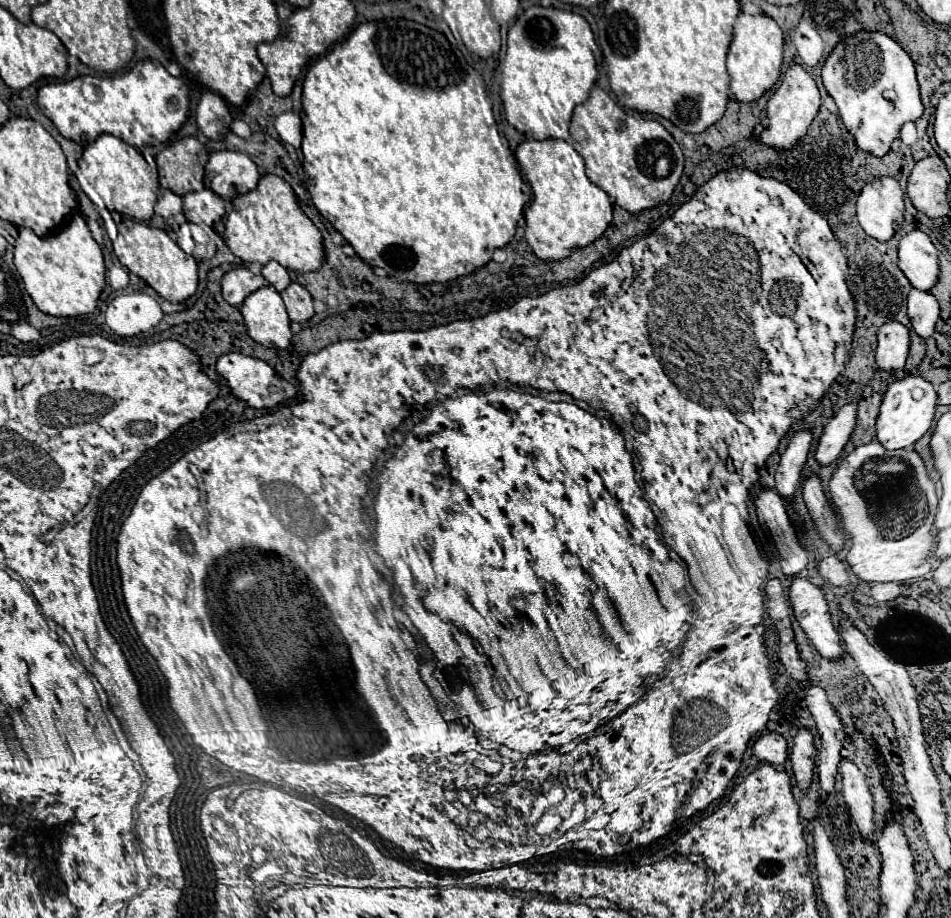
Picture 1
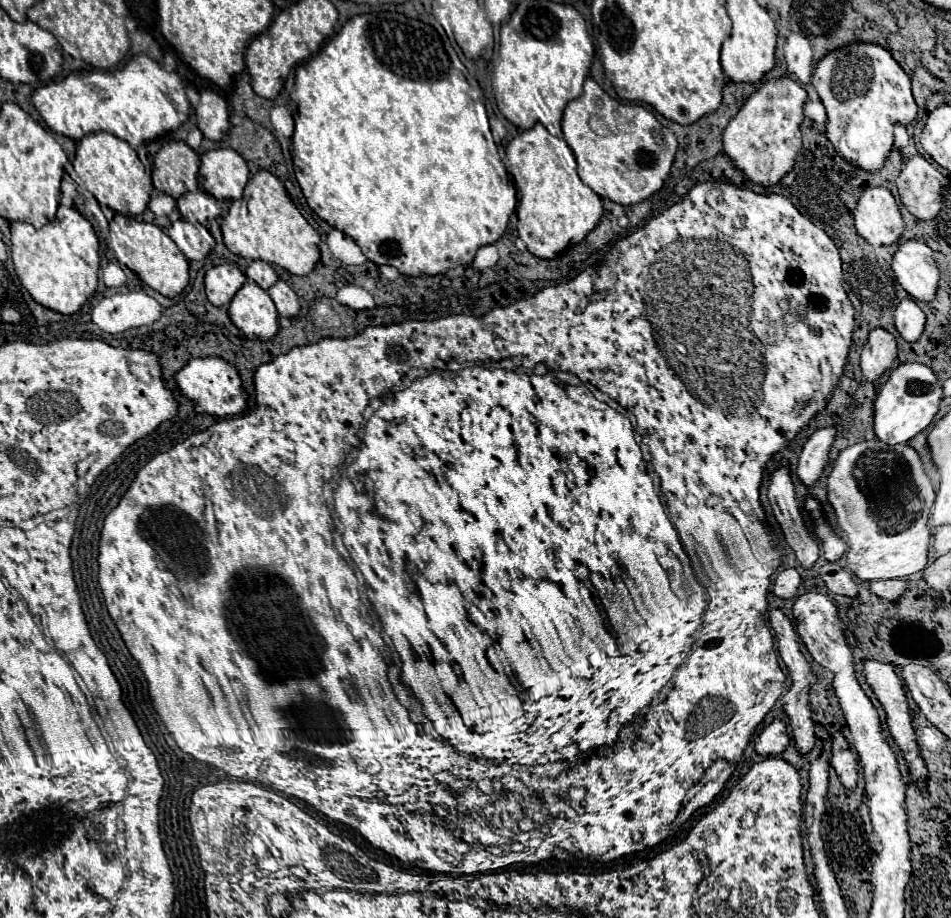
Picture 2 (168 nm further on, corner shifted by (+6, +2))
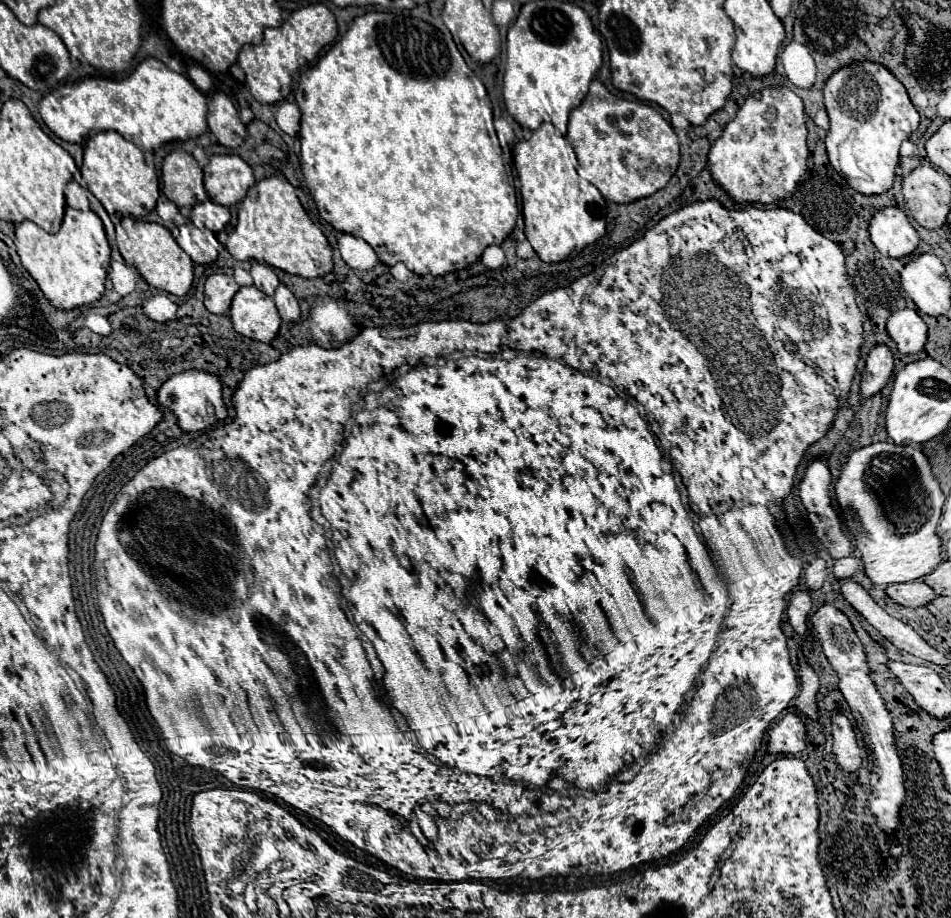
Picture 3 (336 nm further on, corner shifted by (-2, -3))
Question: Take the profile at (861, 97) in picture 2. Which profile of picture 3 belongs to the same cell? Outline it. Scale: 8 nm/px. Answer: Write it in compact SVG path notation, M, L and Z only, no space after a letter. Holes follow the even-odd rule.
M863 61L863 63L853 63L837 73L831 75L831 79L825 83L825 109L829 115L831 129L827 131L825 137L825 147L827 147L827 157L831 167L847 179L847 183L861 195L881 195L887 193L893 185L895 179L895 169L899 165L899 147L909 135L919 127L919 113L909 101L909 95L905 87L881 65Z

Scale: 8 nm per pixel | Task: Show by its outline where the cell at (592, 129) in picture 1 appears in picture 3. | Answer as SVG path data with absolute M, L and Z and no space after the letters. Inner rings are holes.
M597 79L591 83L583 103L575 107L569 115L567 141L575 149L579 161L577 173L581 175L581 179L595 185L601 191L601 195L613 203L631 203L635 199L653 195L655 191L667 185L667 181L673 177L679 165L679 139L671 129L671 125L661 117L661 113L657 113L653 107L645 103L635 103L615 97Z

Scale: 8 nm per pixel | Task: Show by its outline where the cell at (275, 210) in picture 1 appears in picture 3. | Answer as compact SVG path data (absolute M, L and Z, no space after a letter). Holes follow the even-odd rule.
M283 175L259 181L239 203L237 227L229 233L227 251L237 261L255 259L301 277L323 277L333 269L331 247L301 207L293 185Z

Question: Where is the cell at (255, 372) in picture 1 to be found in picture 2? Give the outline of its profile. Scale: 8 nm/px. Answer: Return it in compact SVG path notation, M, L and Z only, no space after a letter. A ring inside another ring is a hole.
M193 358L183 370L175 374L175 380L181 392L195 400L197 412L205 412L213 416L231 416L231 414L241 414L249 408L247 406L249 394L243 388L243 380L237 368L223 358Z

